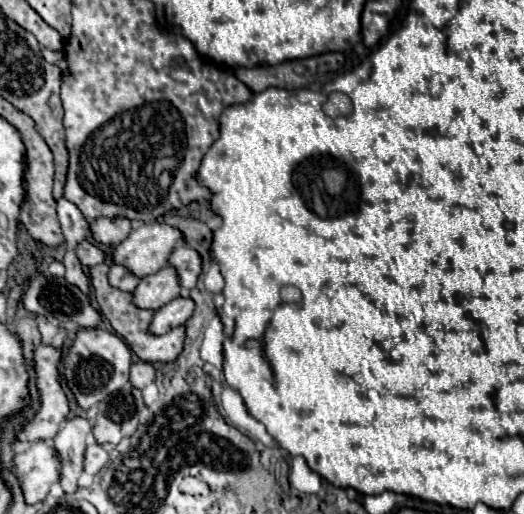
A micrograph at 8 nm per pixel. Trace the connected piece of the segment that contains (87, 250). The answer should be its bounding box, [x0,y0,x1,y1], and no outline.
[76,241,106,267]

